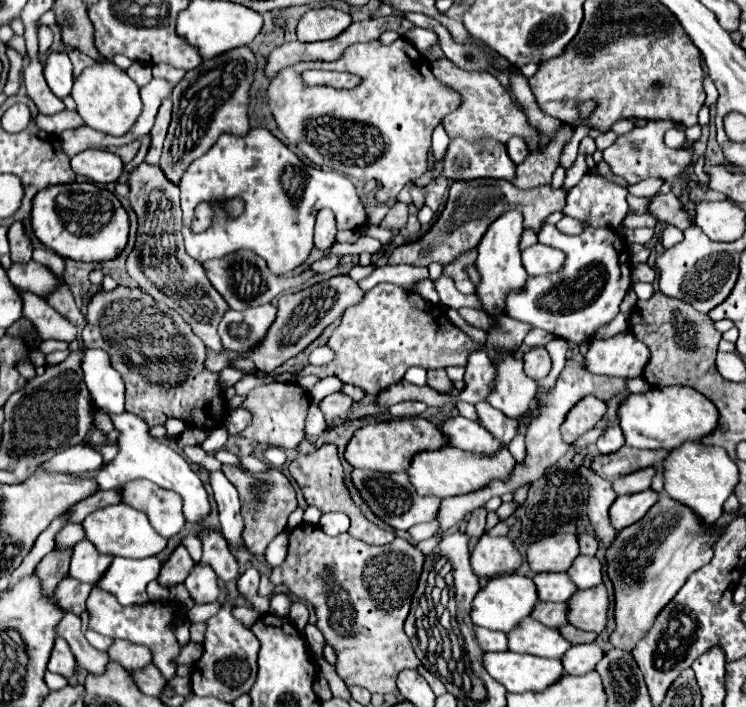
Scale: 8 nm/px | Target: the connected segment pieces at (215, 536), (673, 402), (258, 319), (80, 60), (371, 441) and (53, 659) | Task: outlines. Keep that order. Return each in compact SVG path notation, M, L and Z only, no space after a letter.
M200 528L198 538L204 548L200 562L210 564L214 568L216 576L222 578L224 582L236 580L240 576L238 564L236 564L236 558L232 556L222 532L218 528Z
M666 386L650 388L644 394L630 394L622 400L618 418L628 446L670 452L688 440L700 440L702 436L710 434L716 428L718 410L706 396L702 396L694 388Z
M272 304L248 308L242 312L228 310L218 324L222 346L240 354L248 354L248 350L256 346L260 338L266 334L274 318L276 318L276 306Z
M72 48L72 50L68 52L68 56L70 56L72 64L74 64L74 76L78 76L86 66L92 64L92 58L86 56L86 54L82 54L82 52L78 52L76 48Z
M416 416L408 420L386 420L386 422L370 422L354 432L350 438L344 458L352 468L366 468L376 472L404 472L410 466L410 456L420 450L436 450L446 444L446 438L436 428L436 424Z
M56 638L56 644L54 644L52 654L50 654L48 670L58 672L58 674L62 674L66 678L70 678L74 674L74 670L76 670L76 658L74 658L74 654L70 652L68 644L62 638Z

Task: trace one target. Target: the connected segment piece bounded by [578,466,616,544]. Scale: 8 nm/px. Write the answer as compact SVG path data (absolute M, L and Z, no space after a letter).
M585 466L578 468L578 472L588 482L588 518L590 524L596 530L596 536L604 542L610 544L616 536L616 530L610 526L608 520L608 508L616 500L616 492L612 488L612 482L600 478Z

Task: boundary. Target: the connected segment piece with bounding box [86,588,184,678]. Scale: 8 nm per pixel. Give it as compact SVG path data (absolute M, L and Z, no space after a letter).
M92 588L90 596L88 596L88 602L86 602L86 610L90 614L90 620L88 620L88 628L94 630L94 632L100 632L104 636L110 636L110 638L120 638L120 640L130 640L130 642L136 642L136 644L144 644L152 650L152 656L154 656L154 666L162 672L164 678L168 678L168 666L166 664L172 664L172 658L176 656L172 650L172 642L174 642L174 624L184 616L184 608L182 606L176 606L178 602L174 600L166 600L166 602L160 602L162 606L148 606L148 604L136 604L136 606L120 606L118 600L112 596L112 594L106 594L102 592L100 588Z

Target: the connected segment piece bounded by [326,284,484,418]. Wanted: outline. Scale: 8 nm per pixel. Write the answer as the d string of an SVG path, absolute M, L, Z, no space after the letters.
M378 284L366 292L360 304L350 306L340 326L330 336L328 346L336 352L336 358L326 366L326 374L366 390L366 398L358 406L352 406L352 418L386 412L372 406L372 400L388 384L400 382L408 368L466 366L470 352L484 350L484 346L470 340L466 332L454 328L442 308L396 284Z

